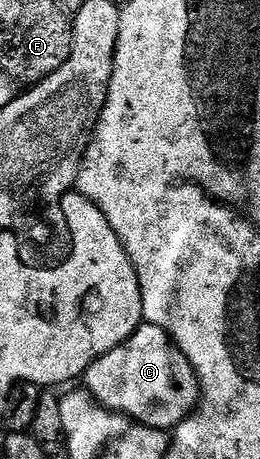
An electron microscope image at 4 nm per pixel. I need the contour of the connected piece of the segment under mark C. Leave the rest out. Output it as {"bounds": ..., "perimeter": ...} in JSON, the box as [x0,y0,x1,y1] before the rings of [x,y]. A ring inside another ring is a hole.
{"bounds":[84,322,200,433],"perimeter":[[[143,322],[130,339],[104,353],[86,370],[84,387],[98,406],[167,433],[173,432],[200,406],[198,378],[192,365],[182,350],[171,343],[164,329],[148,322]]]}

